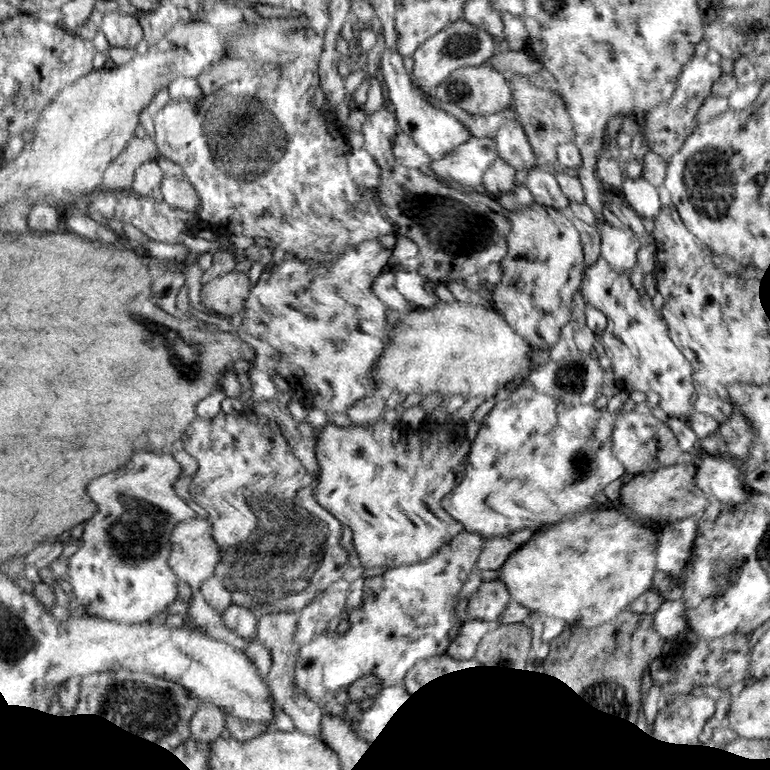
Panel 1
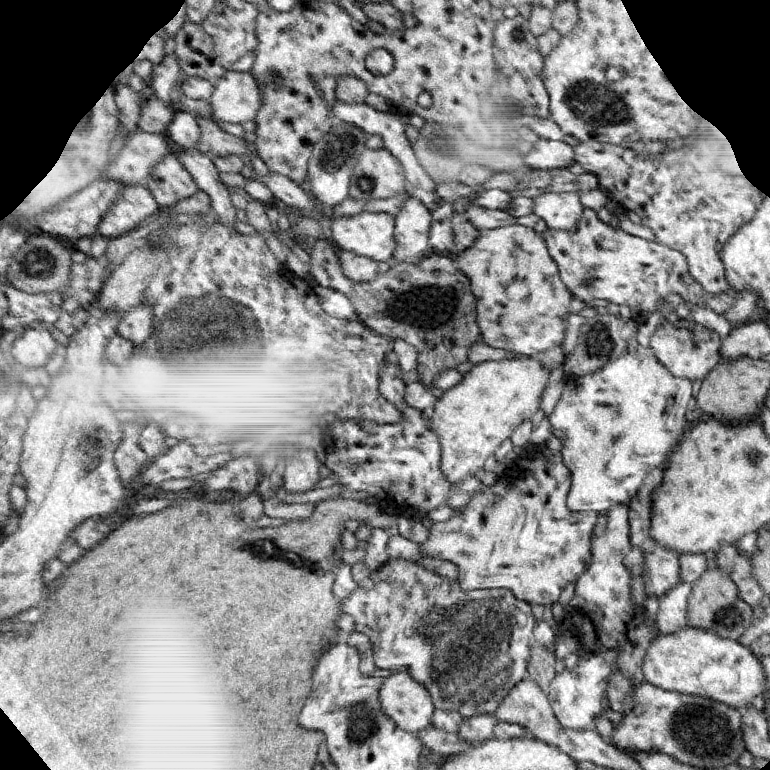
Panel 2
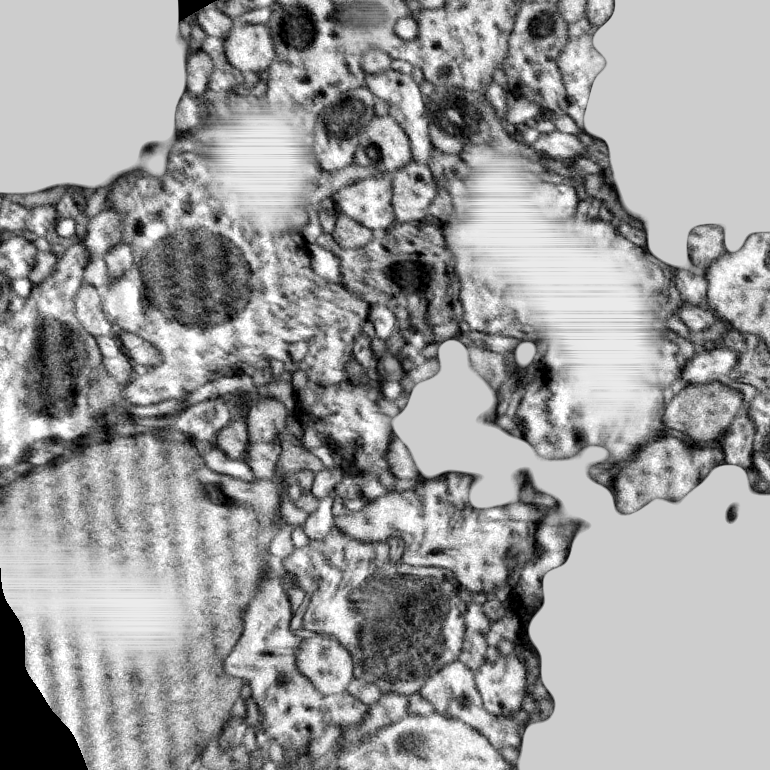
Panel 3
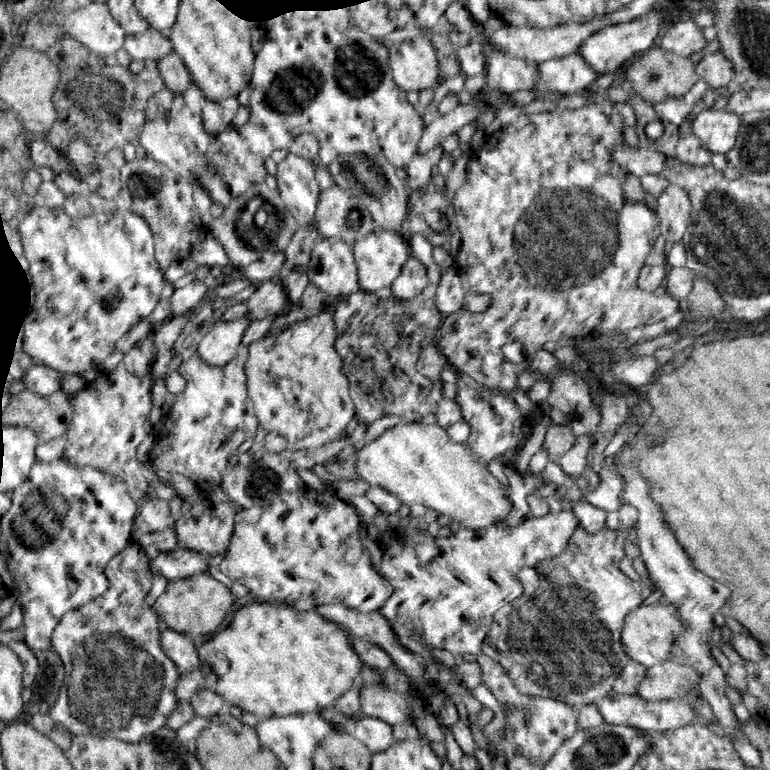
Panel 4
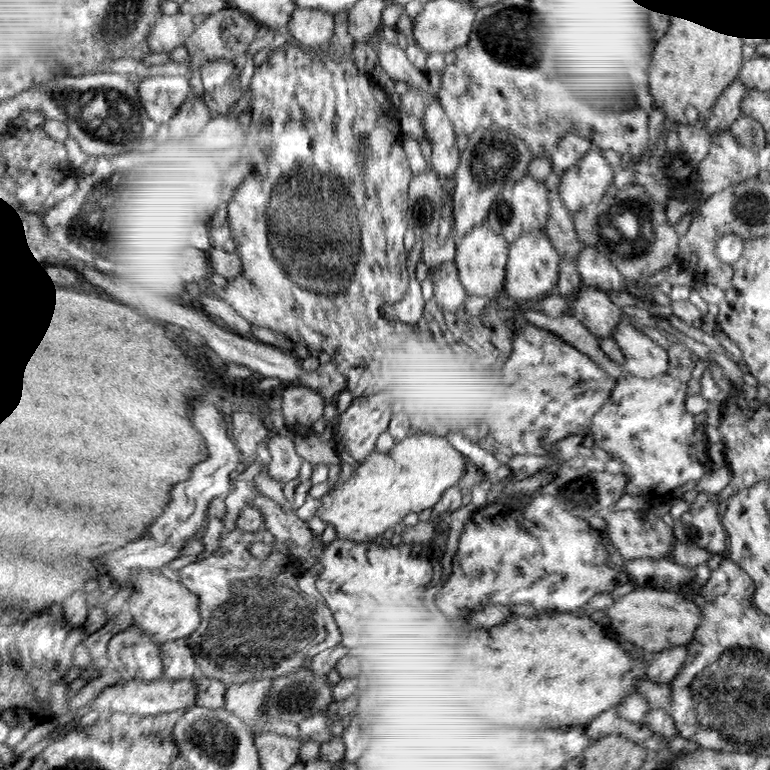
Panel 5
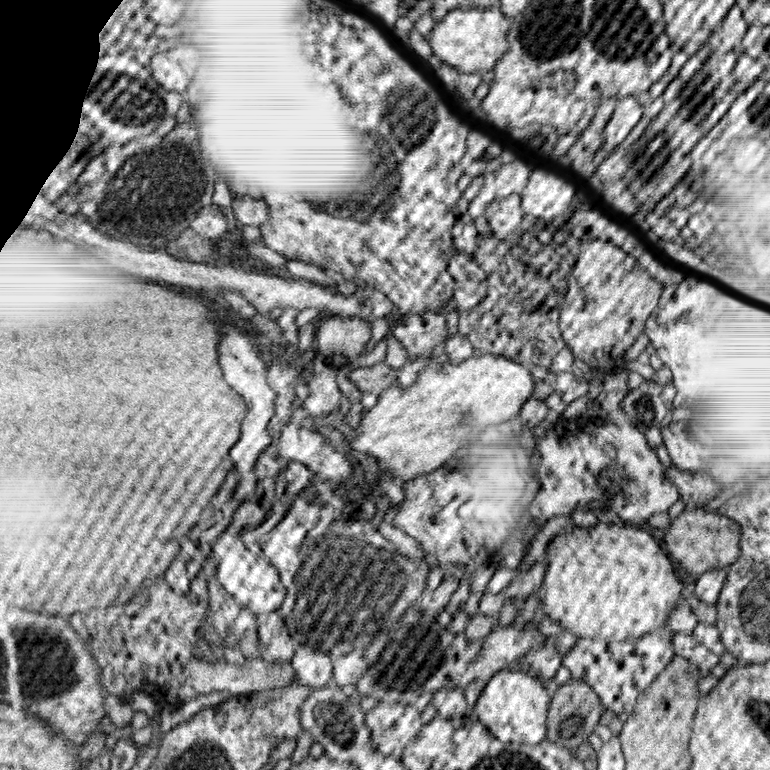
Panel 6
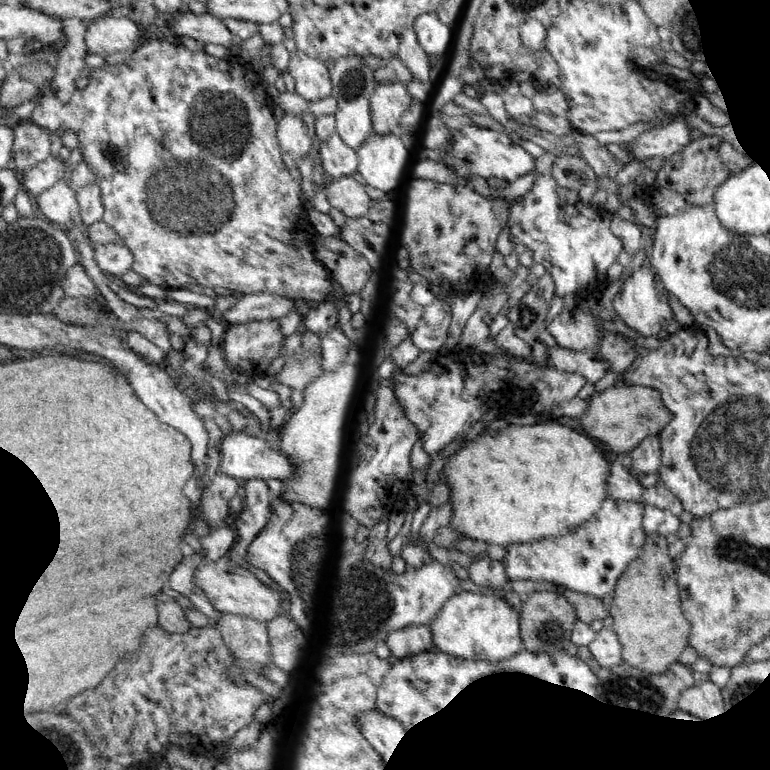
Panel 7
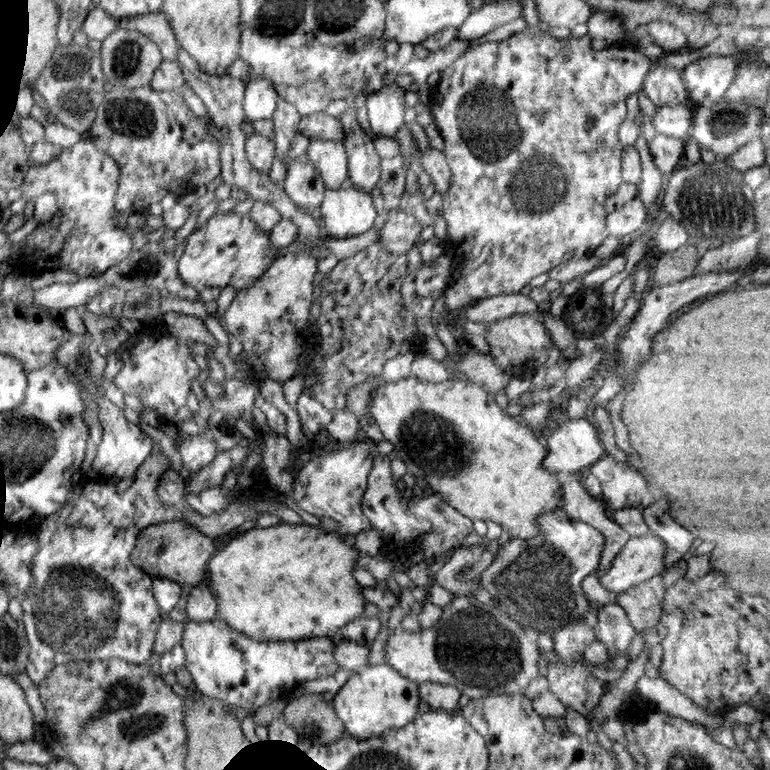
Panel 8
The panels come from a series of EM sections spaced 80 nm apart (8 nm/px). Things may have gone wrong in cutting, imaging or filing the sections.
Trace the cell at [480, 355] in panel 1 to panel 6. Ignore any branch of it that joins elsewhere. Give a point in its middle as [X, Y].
[419, 428]

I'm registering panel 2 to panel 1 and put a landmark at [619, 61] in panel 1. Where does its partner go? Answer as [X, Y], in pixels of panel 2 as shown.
[453, 70]

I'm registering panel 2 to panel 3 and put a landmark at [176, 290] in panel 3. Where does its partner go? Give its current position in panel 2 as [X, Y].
[193, 356]

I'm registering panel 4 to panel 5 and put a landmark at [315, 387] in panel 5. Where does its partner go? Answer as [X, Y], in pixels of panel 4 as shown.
[559, 375]

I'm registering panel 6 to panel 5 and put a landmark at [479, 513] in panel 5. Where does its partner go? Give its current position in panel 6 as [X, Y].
[565, 426]

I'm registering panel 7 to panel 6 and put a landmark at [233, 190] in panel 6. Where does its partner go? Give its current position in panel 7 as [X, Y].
[93, 245]

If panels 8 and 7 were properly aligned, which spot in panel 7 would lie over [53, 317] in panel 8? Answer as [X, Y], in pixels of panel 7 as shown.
[664, 162]

